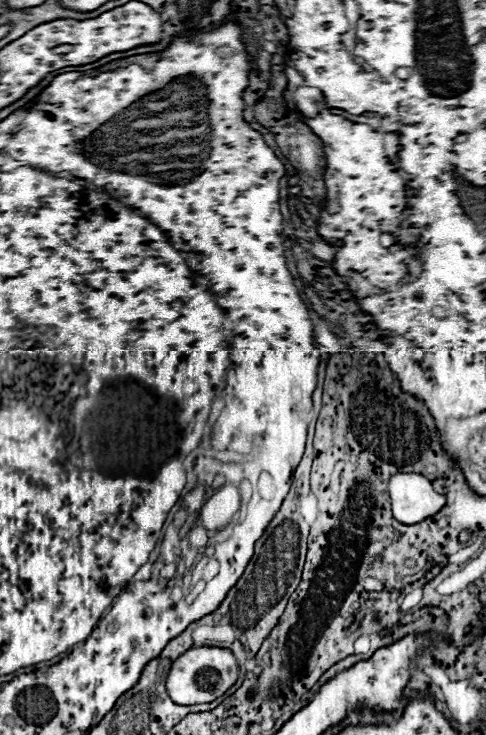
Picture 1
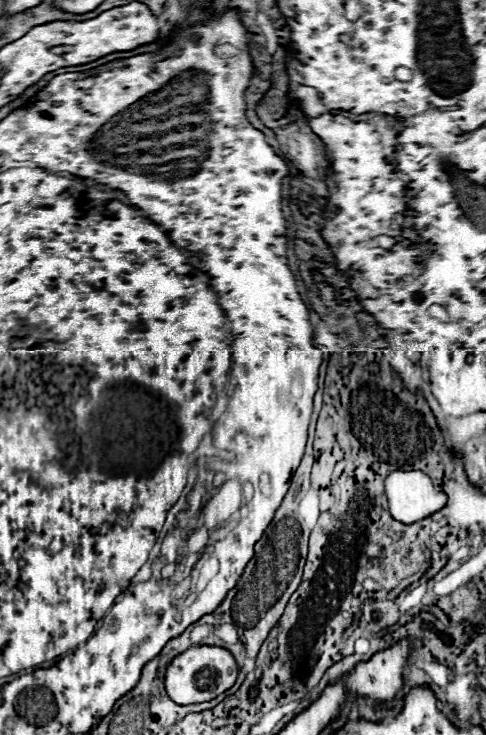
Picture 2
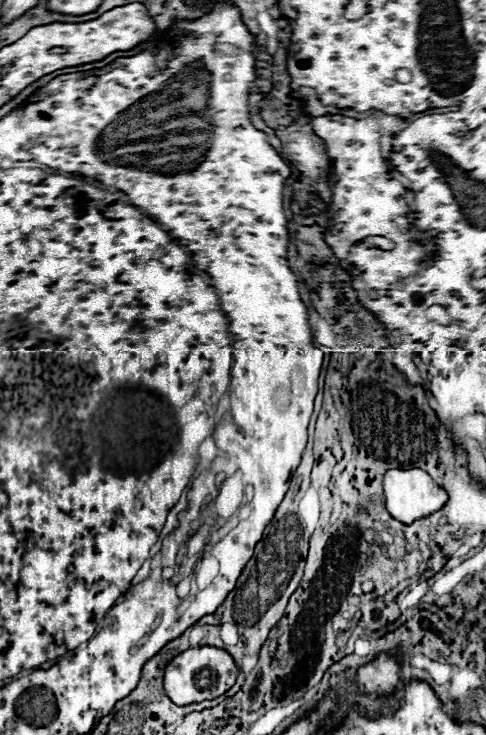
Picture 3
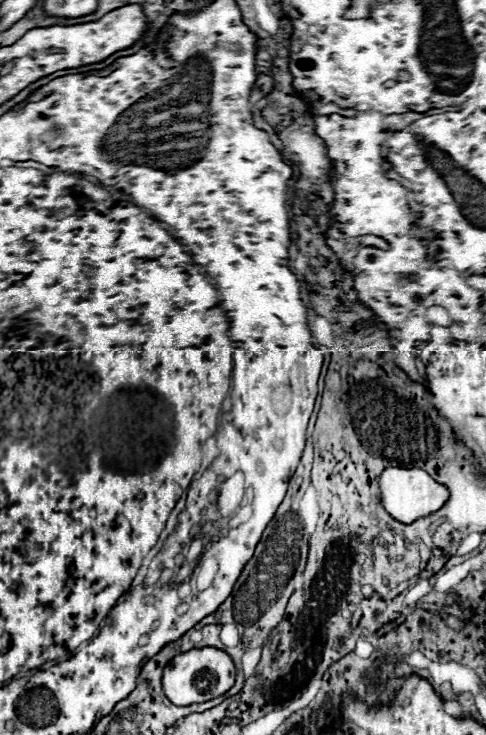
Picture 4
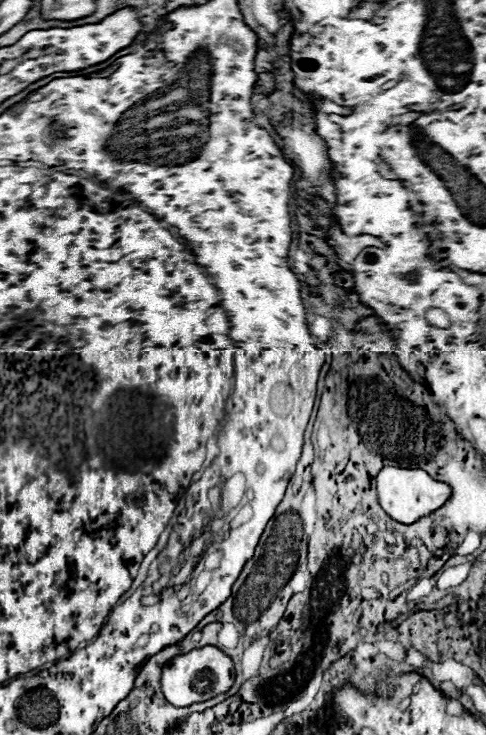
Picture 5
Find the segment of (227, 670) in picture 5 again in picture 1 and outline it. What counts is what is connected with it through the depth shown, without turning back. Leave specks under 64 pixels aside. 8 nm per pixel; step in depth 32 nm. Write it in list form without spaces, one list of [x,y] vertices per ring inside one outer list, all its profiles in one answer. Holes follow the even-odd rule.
[[[202,646],[202,648],[190,648],[188,652],[184,652],[184,656],[176,660],[176,664],[172,664],[168,672],[166,688],[176,704],[192,706],[220,698],[236,680],[238,680],[238,662],[234,654],[228,648]]]

